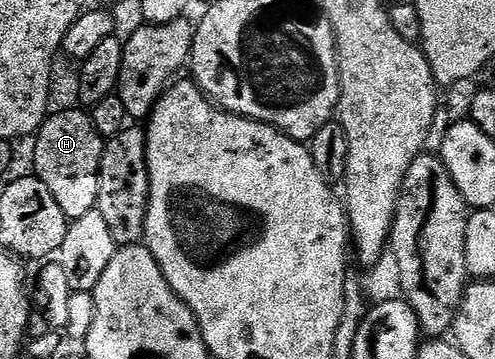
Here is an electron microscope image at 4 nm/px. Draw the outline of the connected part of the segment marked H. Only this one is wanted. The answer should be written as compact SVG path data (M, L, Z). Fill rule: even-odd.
M59 111L48 114L42 127L34 136L34 174L53 193L61 213L68 221L85 217L85 213L96 210L97 181L103 156L105 140L97 133L90 114L83 111Z

